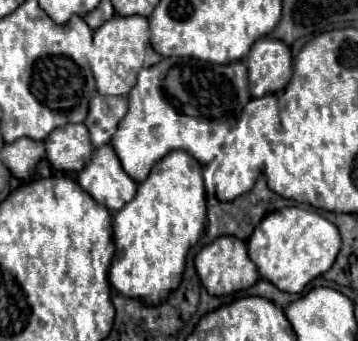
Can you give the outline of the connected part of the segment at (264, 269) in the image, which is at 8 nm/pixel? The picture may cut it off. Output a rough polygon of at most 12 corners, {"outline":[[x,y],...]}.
{"outline":[[273,211],[247,241],[259,277],[287,293],[335,263],[337,227]]}

